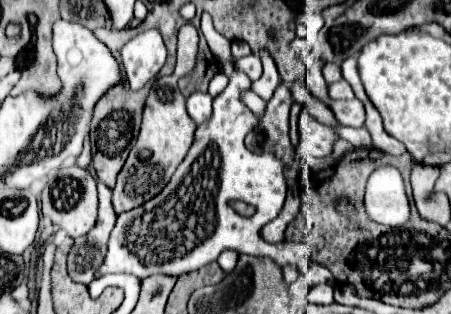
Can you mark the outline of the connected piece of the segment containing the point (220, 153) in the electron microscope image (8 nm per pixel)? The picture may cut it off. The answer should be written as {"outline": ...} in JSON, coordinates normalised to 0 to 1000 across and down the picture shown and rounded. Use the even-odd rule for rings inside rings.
{"outline":[[[492,197],[492,229],[510,248],[510,261],[506,261],[501,287],[475,312],[470,382],[461,382],[461,395],[439,401],[435,433],[430,433],[430,459],[426,459],[417,497],[395,529],[395,548],[381,561],[381,573],[364,599],[364,611],[355,611],[355,624],[328,637],[324,650],[315,650],[297,669],[271,675],[262,688],[262,707],[248,732],[248,752],[239,771],[239,803],[235,803],[235,822],[231,822],[231,841],[217,866],[217,879],[244,873],[244,866],[293,873],[302,885],[324,885],[337,873],[399,879],[408,866],[426,866],[426,860],[439,860],[439,854],[475,834],[488,815],[488,803],[501,790],[523,796],[528,809],[594,815],[594,822],[612,828],[612,841],[621,841],[621,847],[656,841],[665,860],[665,834],[678,828],[670,815],[670,771],[634,771],[630,764],[616,777],[594,777],[576,758],[576,726],[590,707],[608,701],[608,688],[616,688],[625,656],[630,656],[630,637],[634,637],[634,554],[630,554],[634,522],[603,484],[563,490],[541,465],[541,433],[576,395],[572,369],[559,350],[550,350],[550,338],[532,312],[537,293],[559,280],[559,255],[550,242],[537,242],[537,229],[523,229],[514,197]],[[519,631],[568,656],[572,662],[568,682],[554,694],[523,682],[506,656],[506,637],[519,637]]]}

